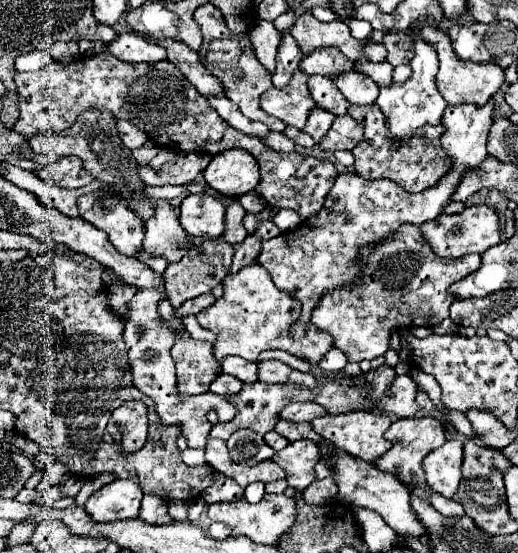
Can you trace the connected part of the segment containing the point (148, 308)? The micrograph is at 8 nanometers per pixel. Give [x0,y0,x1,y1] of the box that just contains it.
[124,290,236,448]

